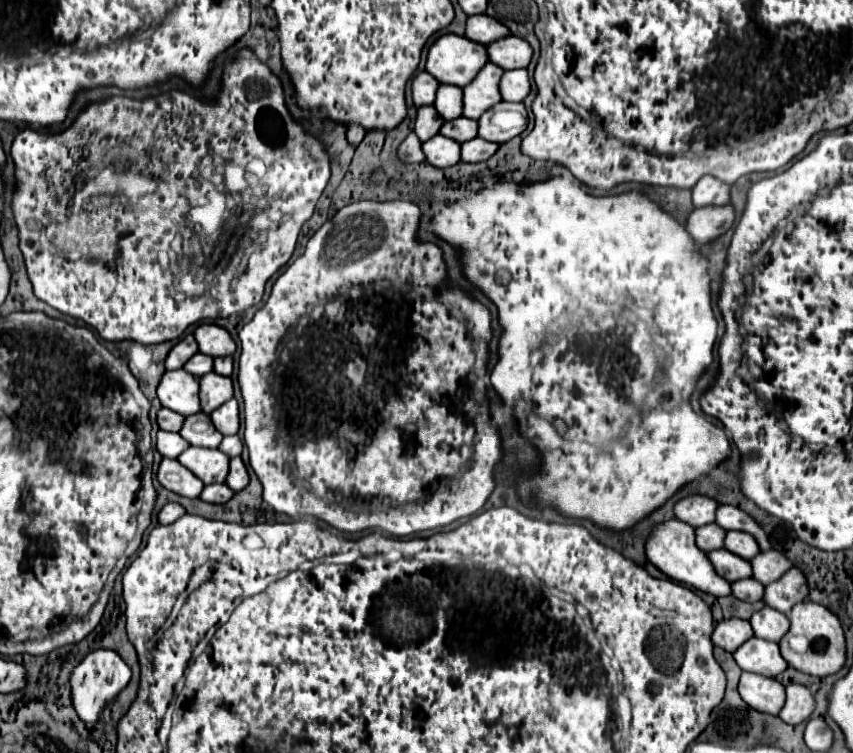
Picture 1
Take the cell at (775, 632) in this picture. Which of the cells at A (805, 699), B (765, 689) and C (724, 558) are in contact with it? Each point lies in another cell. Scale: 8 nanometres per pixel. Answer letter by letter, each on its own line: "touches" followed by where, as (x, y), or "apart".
A: apart
B: apart
C: apart

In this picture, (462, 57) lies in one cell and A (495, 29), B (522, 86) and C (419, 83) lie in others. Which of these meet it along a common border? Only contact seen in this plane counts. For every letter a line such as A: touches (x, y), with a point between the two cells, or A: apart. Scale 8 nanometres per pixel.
A: touches (475, 41)
B: apart
C: touches (433, 76)

